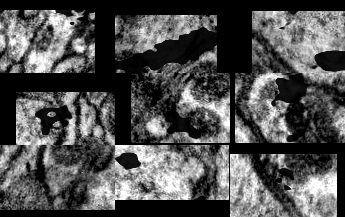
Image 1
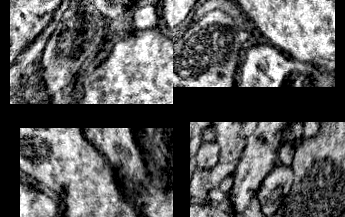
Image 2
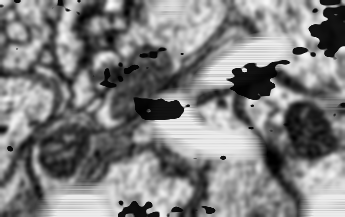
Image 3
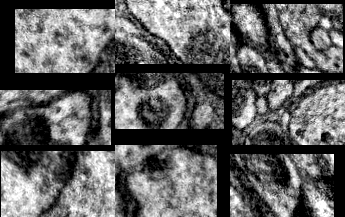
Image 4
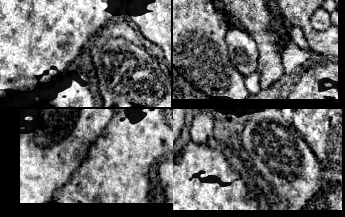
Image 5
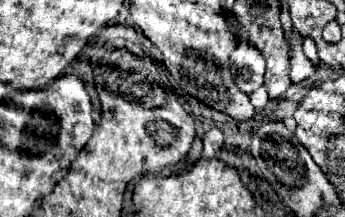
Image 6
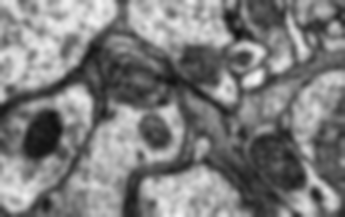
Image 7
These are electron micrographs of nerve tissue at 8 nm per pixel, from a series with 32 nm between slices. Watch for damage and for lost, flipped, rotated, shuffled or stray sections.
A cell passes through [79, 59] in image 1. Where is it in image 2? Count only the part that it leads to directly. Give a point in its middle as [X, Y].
[271, 194]

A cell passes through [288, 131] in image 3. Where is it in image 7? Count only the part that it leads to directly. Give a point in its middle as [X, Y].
[39, 142]

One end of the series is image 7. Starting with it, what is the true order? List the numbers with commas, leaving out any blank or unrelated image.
7, 6, 5, 4, 3, 2, 1

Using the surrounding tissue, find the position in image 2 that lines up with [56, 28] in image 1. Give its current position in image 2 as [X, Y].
[267, 135]

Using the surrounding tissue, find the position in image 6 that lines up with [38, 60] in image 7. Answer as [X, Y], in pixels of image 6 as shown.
[33, 58]

